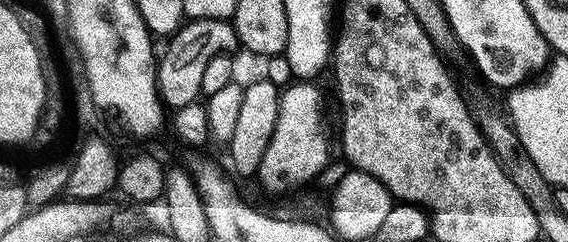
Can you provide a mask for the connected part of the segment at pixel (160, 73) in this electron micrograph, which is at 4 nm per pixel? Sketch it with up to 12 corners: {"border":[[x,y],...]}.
{"border":[[200,20],[175,34],[157,66],[167,108],[202,95],[210,60],[239,50],[235,26]]}

